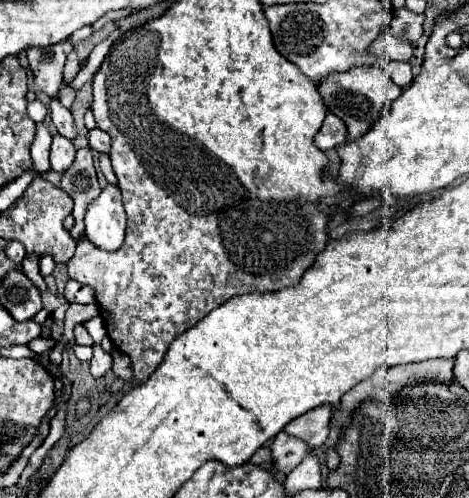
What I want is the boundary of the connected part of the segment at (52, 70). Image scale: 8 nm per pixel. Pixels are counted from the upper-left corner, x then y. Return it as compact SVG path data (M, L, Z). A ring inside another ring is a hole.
M59 42L47 48L27 48L29 66L35 74L35 86L37 90L55 96L61 82L63 82L63 64L67 60L67 54L73 50L71 42Z

